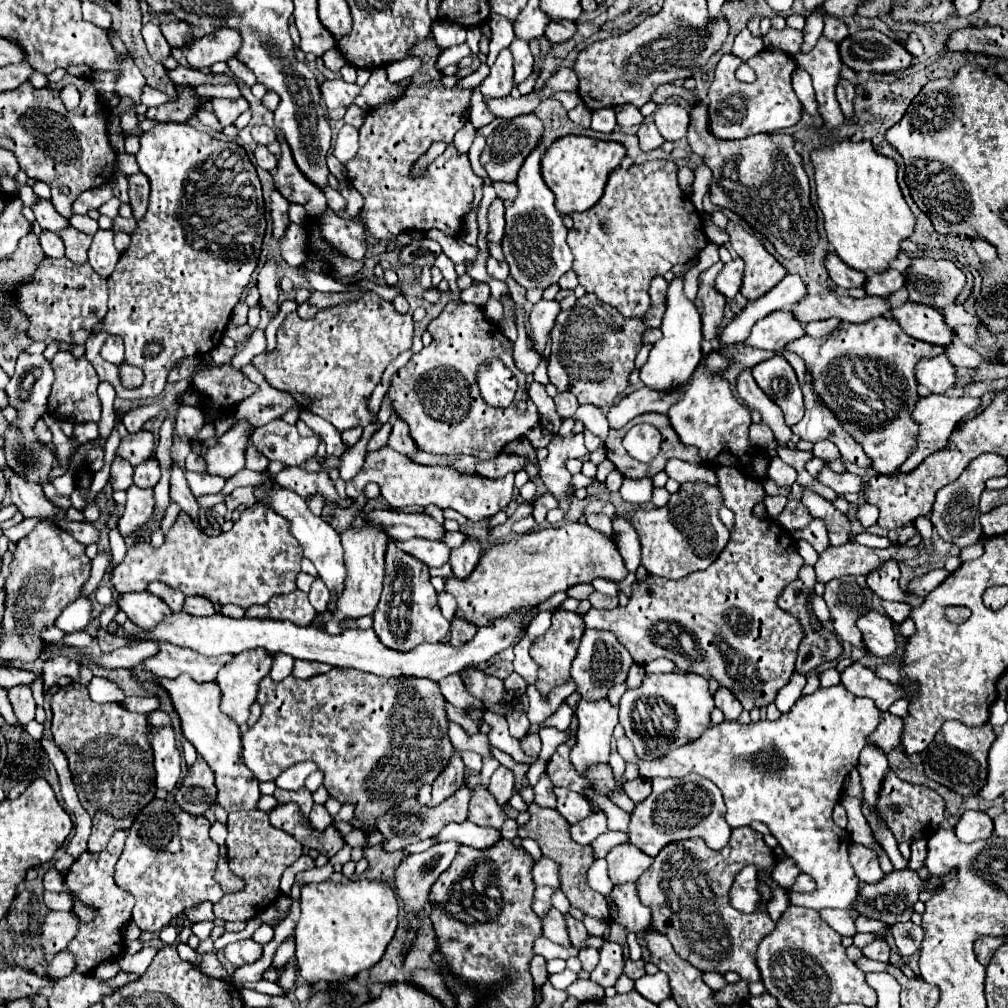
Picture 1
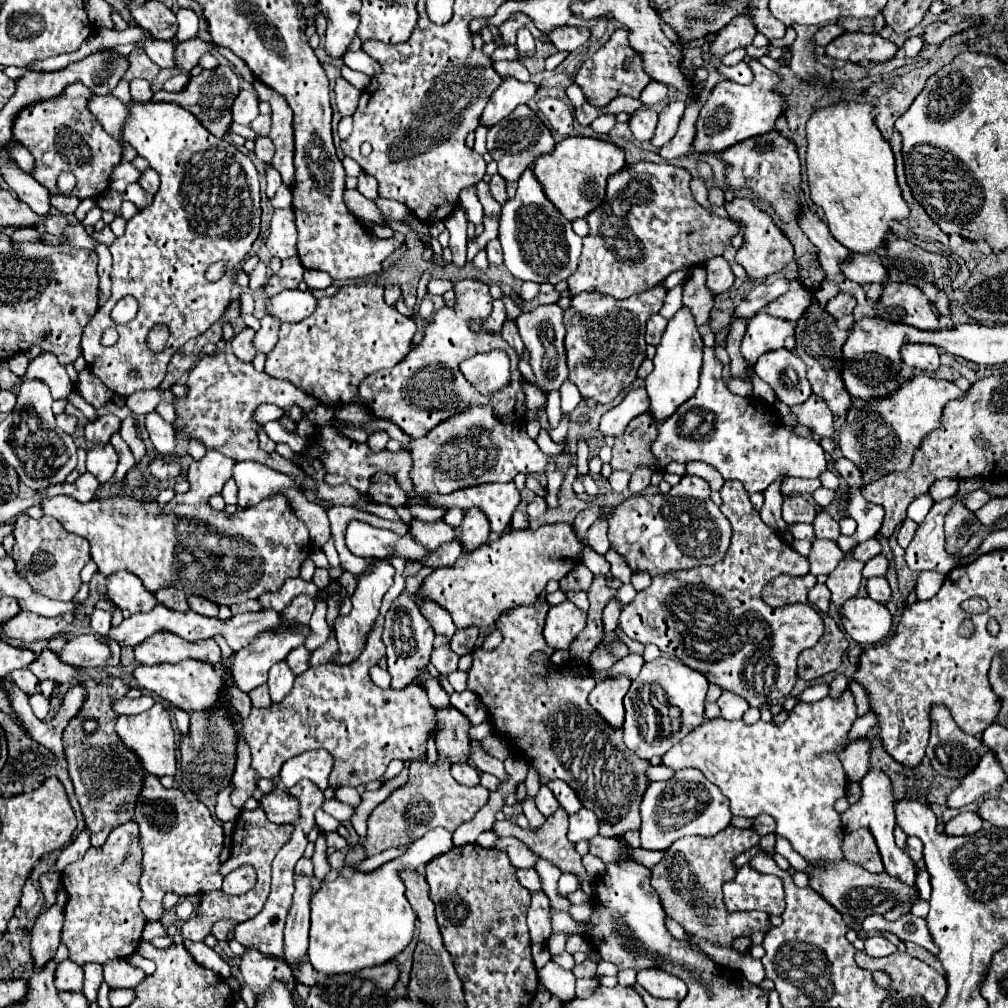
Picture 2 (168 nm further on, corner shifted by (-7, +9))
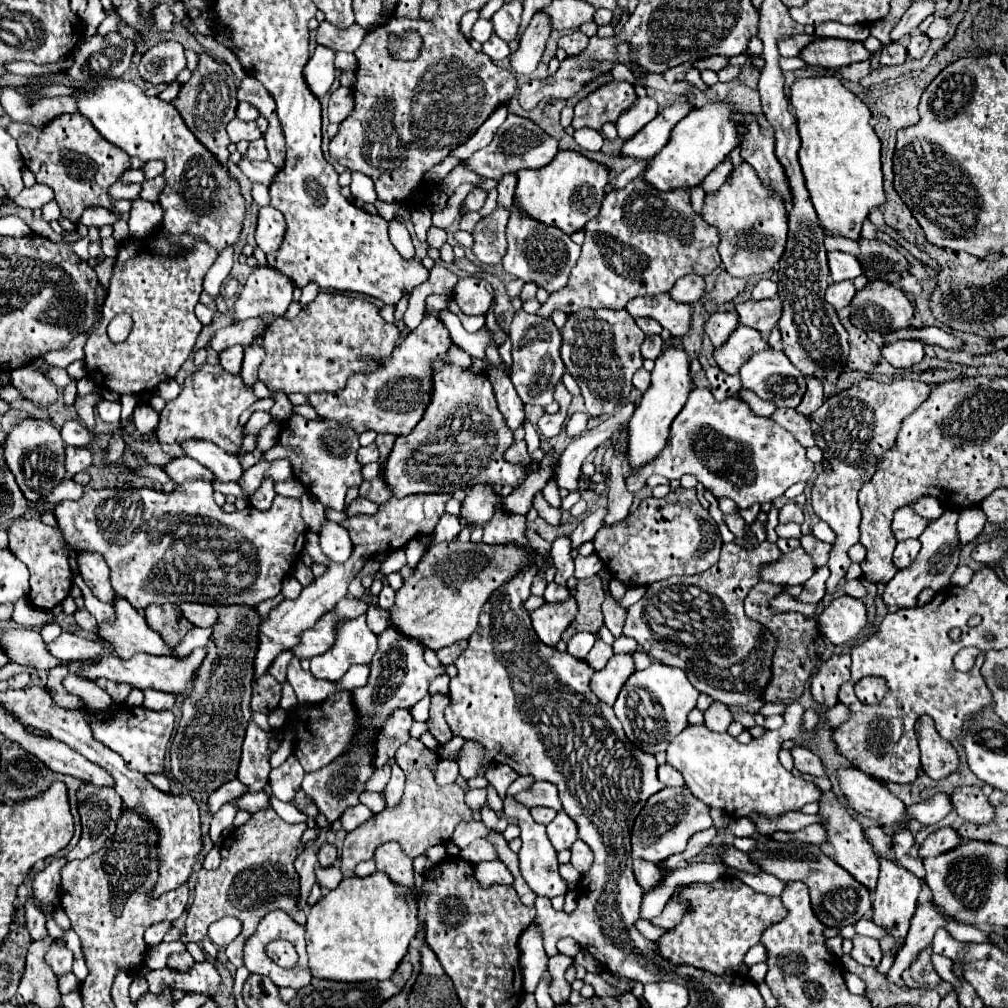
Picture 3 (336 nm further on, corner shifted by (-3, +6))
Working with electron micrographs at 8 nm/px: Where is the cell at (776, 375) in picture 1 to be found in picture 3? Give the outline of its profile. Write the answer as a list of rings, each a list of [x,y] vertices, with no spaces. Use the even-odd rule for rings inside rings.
[[[773,348],[763,350],[761,354],[755,354],[749,362],[745,362],[745,366],[741,366],[741,370],[739,370],[739,376],[741,376],[743,388],[753,390],[757,396],[761,396],[763,400],[769,400],[777,406],[797,408],[807,390],[807,382],[805,382],[803,374],[791,364],[791,360],[783,352],[773,350]]]

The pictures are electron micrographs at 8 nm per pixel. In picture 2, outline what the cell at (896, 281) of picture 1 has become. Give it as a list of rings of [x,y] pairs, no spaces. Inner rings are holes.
[[[851,253],[849,263],[839,263],[839,269],[849,281],[855,281],[859,285],[875,283],[875,281],[881,283],[887,279],[887,271],[883,265],[877,265],[875,253],[871,253],[871,255]]]

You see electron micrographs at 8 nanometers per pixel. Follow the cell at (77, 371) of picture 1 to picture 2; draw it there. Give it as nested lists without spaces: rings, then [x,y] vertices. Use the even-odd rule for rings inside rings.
[[[83,369],[83,371],[79,373],[79,385],[77,385],[75,389],[77,389],[77,391],[81,393],[81,397],[83,397],[89,405],[93,405],[95,409],[103,407],[107,401],[113,399],[113,391],[109,391],[89,369]]]

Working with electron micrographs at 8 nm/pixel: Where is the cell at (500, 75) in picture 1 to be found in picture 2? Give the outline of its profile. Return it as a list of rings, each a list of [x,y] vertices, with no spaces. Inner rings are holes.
[[[507,77],[503,79],[501,87],[497,91],[493,91],[483,115],[481,115],[481,121],[479,125],[483,127],[493,127],[497,125],[501,119],[505,119],[517,105],[523,105],[527,103],[533,95],[535,95],[537,87],[533,83],[521,83],[513,77]]]

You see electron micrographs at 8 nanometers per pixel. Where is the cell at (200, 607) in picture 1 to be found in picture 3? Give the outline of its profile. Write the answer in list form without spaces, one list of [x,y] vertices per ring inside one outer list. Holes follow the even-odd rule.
[[[183,602],[179,604],[181,612],[185,614],[185,618],[201,628],[213,626],[217,622],[217,610],[213,606],[205,606],[205,604],[191,604],[191,602]]]

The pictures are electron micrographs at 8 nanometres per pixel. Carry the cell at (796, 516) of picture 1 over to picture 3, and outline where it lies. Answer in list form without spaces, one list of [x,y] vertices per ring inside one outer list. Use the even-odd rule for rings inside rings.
[[[787,502],[787,504],[779,510],[779,524],[787,524],[787,522],[803,524],[803,520],[805,520],[803,510],[801,510],[795,502]]]

